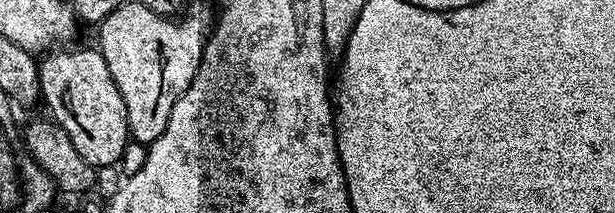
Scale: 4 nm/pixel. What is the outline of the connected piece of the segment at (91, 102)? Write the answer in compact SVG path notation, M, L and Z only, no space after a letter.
M94 46L79 47L76 51L48 50L38 60L39 65L39 93L42 102L47 102L50 118L58 123L65 133L69 133L69 141L89 161L91 166L102 169L110 165L118 164L125 145L129 142L127 129L127 114L125 113L125 101L109 73L109 65L105 65L105 57Z

